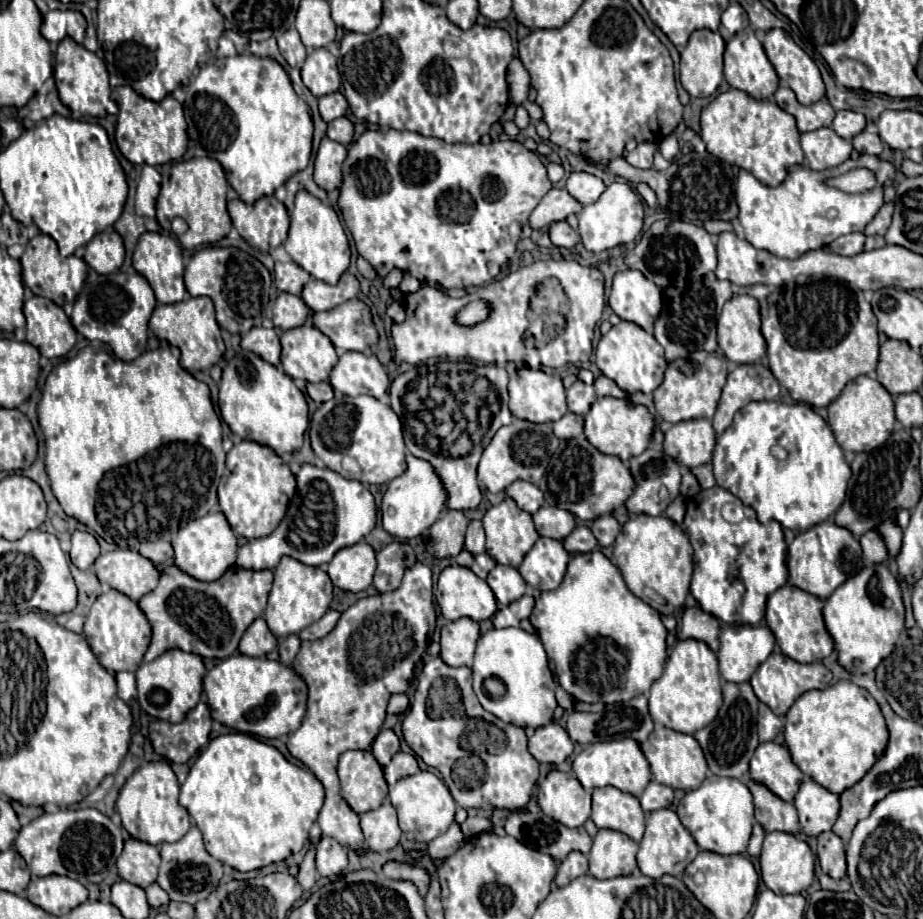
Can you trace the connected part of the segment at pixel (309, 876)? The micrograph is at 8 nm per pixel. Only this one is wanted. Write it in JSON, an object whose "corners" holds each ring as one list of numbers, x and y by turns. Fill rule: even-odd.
{"corners":[[311,843,307,855,303,857,303,861,299,863,299,875,297,881,301,883,303,889,311,889,317,881,317,869,315,869,315,845]]}

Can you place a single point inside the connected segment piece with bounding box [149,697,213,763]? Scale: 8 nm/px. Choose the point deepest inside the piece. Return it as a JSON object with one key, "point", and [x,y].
{"point":[178,743]}

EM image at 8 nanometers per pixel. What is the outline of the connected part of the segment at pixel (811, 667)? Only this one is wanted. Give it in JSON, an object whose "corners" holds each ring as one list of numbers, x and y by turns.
{"corners":[[773,651,771,657,767,657,767,661,763,661,763,665,759,665,755,675,751,677,751,685,753,685,753,691,759,697,759,701,769,705,769,709,779,717,783,717,789,711,789,707,795,703,795,699,799,695,803,695,805,691,811,691,811,689,825,689,829,685,829,681,831,681,831,671,821,661,803,665,803,663,789,659,781,651]]}

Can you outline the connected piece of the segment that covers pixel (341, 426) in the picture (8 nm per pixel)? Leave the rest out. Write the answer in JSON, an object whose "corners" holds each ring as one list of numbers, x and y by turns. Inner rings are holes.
{"corners":[[335,395,331,401,319,405,311,417,311,449,325,463,327,469,343,475,355,477,367,485,383,485,403,475,407,469,405,463,405,443,401,431,401,419,391,409,391,405,381,403,371,395,347,397],[343,457,351,457,359,463,361,473,349,473,343,469]]}

